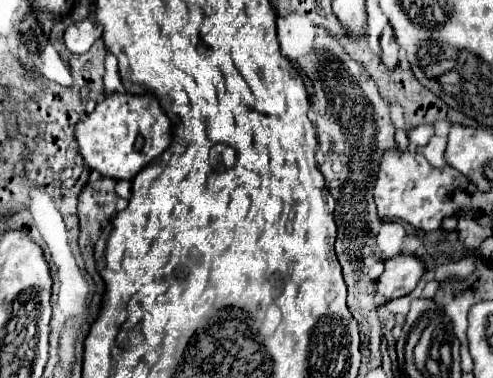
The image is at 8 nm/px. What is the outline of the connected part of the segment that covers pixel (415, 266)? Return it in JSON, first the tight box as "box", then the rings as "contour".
{"box":[377,255,423,301],"contour":[[[395,255],[385,261],[385,271],[377,279],[377,293],[387,301],[409,295],[423,275],[423,267],[415,257]]]}

